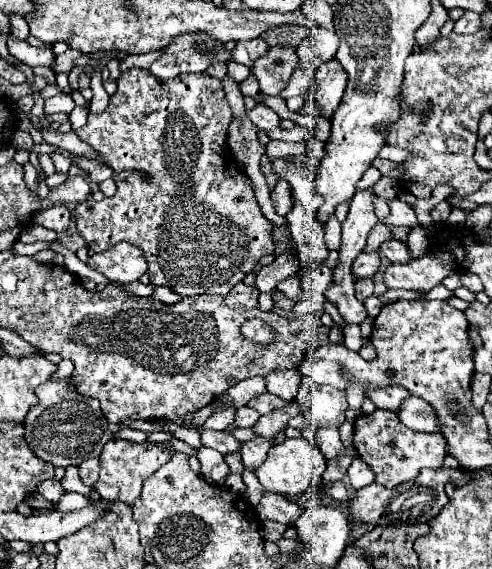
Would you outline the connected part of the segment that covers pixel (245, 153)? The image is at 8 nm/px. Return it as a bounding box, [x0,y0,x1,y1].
[228,116,286,228]

